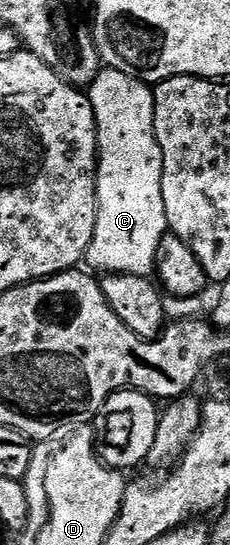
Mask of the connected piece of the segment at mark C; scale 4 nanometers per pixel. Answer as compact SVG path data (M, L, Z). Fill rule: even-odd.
M106 67L99 70L88 94L98 121L98 220L85 262L91 263L89 266L95 272L153 276L160 241L168 233L162 192L162 150L154 132L154 92L151 84Z

